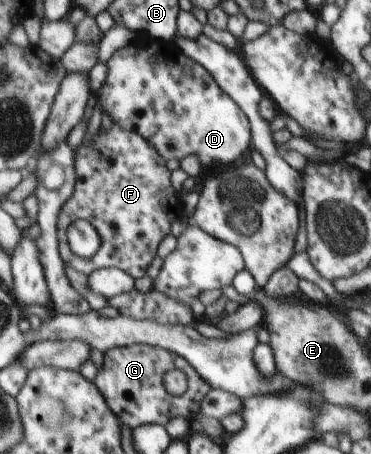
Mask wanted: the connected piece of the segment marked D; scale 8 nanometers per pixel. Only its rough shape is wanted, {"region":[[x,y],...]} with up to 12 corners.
{"region":[[174,41],[115,51],[114,125],[203,171],[252,148],[244,112]]}

